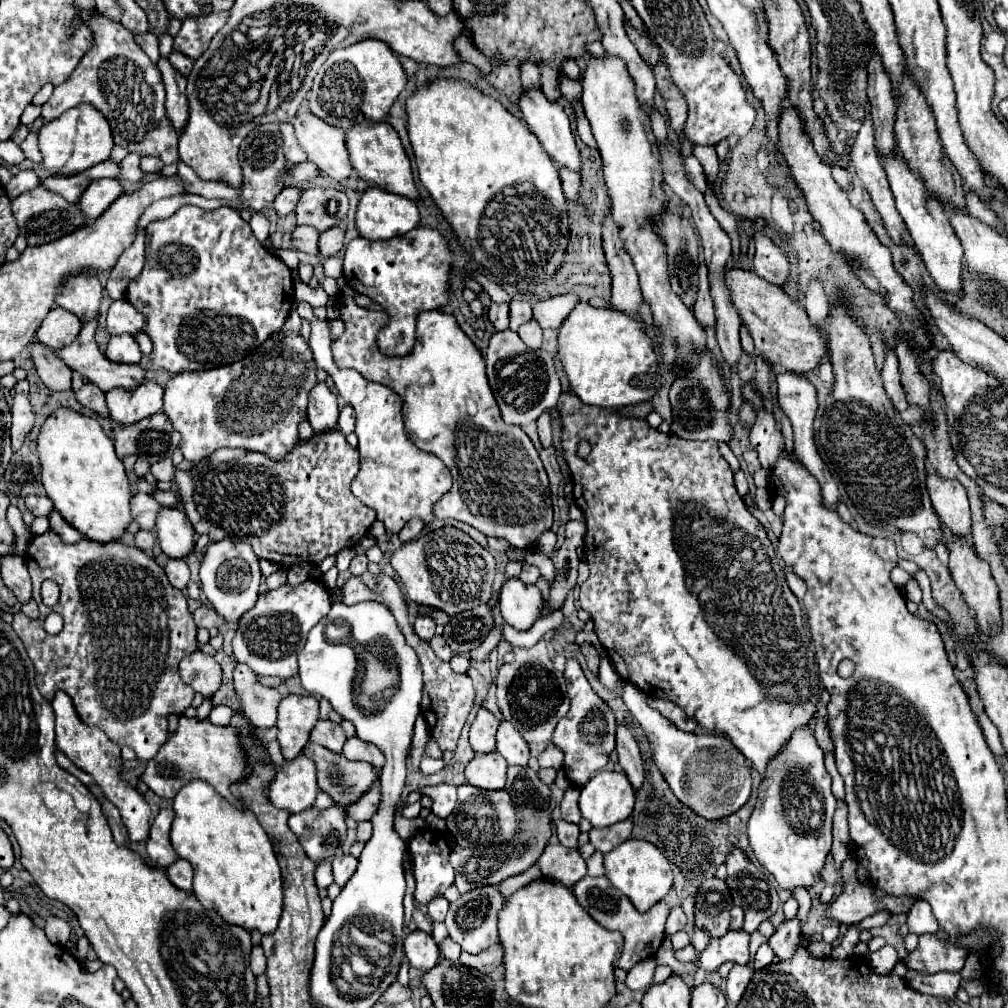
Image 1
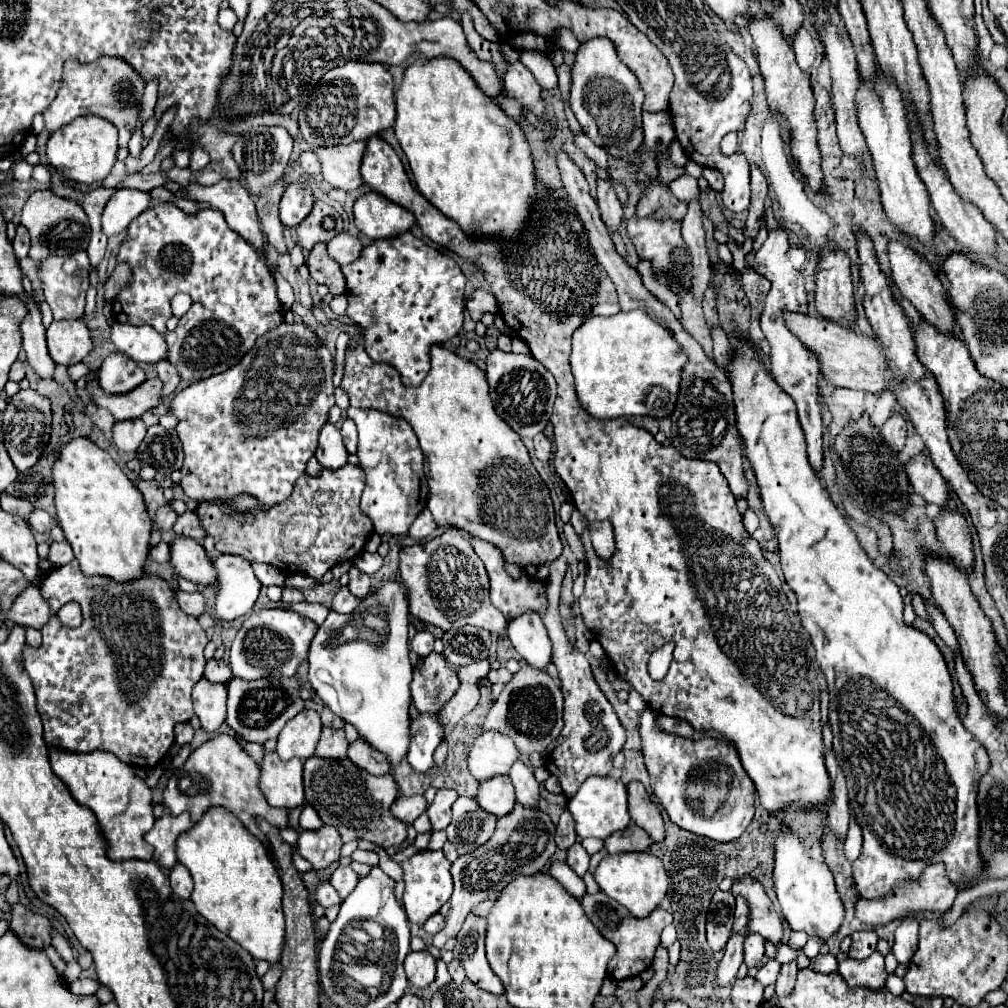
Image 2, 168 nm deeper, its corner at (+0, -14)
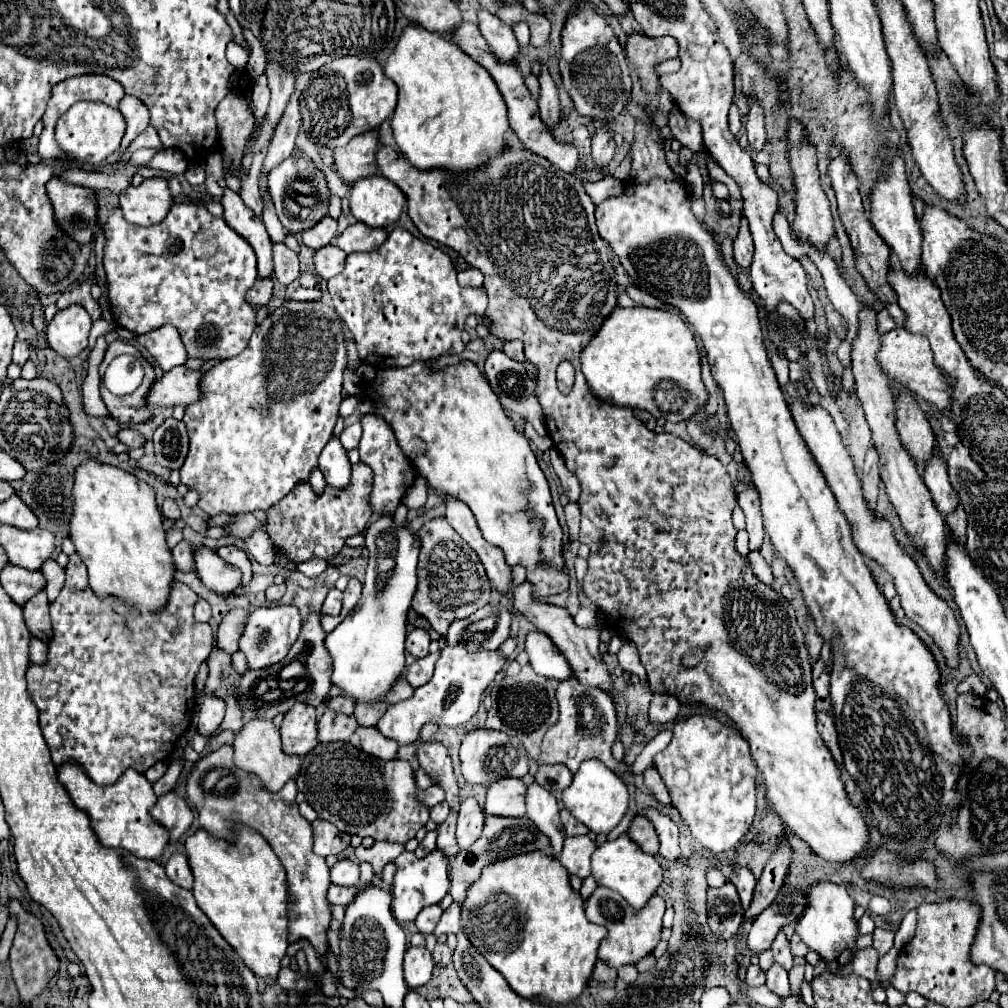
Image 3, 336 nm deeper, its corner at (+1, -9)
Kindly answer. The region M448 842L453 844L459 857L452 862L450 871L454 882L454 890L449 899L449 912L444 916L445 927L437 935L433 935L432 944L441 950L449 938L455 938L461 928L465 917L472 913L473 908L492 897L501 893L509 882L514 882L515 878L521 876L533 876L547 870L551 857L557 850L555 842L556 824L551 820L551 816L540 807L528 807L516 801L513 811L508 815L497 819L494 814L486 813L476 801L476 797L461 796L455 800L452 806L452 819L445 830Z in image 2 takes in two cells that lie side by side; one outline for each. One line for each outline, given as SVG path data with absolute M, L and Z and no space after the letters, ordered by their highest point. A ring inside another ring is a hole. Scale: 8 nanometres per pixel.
M461 796L455 800L452 806L452 819L445 830L448 842L453 844L460 855L469 854L489 841L495 832L498 819L494 814L486 813L476 801L476 797Z
M516 801L513 811L498 819L495 832L483 846L469 854L459 855L452 862L450 871L454 882L454 890L449 899L449 912L444 916L445 927L437 935L433 935L432 944L441 950L449 938L455 938L465 917L473 908L501 893L509 882L521 876L533 876L547 870L551 857L557 850L555 842L556 824L551 816L540 807L528 807Z

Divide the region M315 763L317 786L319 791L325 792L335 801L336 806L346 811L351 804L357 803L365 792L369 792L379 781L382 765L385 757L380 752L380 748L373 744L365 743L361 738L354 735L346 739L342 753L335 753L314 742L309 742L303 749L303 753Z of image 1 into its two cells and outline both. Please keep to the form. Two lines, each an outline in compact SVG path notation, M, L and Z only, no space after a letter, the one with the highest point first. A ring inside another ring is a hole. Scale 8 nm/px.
M356 735L346 739L342 753L348 760L368 762L378 772L385 762L385 757L380 752L380 748L374 747L373 744L365 743Z
M309 742L303 753L315 763L317 786L335 801L336 806L346 811L351 804L357 803L365 792L369 792L379 781L380 773L368 762L348 760L343 753L335 753L314 742Z

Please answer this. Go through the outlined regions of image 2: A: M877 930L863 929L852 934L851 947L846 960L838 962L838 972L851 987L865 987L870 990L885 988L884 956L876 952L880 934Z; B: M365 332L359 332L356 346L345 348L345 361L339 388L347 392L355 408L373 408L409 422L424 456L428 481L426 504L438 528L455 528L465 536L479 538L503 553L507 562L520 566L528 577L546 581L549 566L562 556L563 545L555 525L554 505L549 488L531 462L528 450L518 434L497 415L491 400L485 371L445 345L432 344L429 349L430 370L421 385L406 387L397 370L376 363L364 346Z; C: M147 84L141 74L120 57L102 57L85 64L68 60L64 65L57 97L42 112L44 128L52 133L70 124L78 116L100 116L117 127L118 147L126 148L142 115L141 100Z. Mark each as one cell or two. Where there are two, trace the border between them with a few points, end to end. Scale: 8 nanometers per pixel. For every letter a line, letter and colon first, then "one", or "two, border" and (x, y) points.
A: two, border (875, 952), (873, 951), (864, 958), (848, 958)
B: one
C: one

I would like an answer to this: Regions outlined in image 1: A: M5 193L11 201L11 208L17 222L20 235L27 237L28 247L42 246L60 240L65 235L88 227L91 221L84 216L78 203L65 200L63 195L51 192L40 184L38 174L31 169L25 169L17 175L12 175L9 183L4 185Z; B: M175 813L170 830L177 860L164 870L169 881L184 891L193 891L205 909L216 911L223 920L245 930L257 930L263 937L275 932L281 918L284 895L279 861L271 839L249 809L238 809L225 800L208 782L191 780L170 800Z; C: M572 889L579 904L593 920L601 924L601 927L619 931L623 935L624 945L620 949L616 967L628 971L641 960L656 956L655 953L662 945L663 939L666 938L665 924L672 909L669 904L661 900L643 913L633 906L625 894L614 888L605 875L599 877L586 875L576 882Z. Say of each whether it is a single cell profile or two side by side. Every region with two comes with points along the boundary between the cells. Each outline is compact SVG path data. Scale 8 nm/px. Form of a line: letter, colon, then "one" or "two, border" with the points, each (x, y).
A: two, border (39, 182), (34, 187), (17, 195), (11, 201)
B: two, border (178, 857), (183, 857), (193, 870), (192, 890)
C: one

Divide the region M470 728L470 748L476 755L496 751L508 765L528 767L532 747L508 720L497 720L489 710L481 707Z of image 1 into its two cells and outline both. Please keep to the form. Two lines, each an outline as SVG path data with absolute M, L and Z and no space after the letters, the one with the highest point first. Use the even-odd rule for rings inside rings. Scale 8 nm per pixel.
M479 708L470 728L468 733L470 748L476 755L496 751L496 735L500 728L500 720L497 720L489 710Z
M500 720L500 728L496 735L496 752L507 761L508 765L528 767L532 755L532 747L515 730L508 720Z

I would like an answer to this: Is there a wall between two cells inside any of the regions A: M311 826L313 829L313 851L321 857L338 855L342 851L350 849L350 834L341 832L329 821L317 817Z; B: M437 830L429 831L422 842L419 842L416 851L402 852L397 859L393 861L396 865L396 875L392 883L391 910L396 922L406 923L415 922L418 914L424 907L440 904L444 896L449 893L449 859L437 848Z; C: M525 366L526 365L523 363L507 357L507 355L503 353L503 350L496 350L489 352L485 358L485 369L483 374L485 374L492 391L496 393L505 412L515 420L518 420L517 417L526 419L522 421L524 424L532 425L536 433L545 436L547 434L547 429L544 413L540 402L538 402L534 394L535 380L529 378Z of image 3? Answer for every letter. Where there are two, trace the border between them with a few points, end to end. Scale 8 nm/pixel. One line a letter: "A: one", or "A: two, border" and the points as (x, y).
A: one
B: two, border (437, 848), (422, 857), (418, 857), (412, 852)
C: one

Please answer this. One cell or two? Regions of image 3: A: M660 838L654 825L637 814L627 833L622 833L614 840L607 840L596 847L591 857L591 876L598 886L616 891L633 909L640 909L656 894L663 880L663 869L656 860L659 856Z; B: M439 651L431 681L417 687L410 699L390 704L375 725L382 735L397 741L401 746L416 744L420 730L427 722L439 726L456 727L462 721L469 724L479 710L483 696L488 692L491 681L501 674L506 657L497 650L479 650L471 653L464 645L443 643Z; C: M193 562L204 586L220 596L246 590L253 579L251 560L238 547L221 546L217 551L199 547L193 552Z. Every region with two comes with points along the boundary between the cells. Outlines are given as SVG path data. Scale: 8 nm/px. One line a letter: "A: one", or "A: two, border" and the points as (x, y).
A: two, border (627, 832), (627, 835), (645, 852), (655, 856)
B: one
C: two, border (216, 551), (220, 557), (240, 571), (241, 588)

